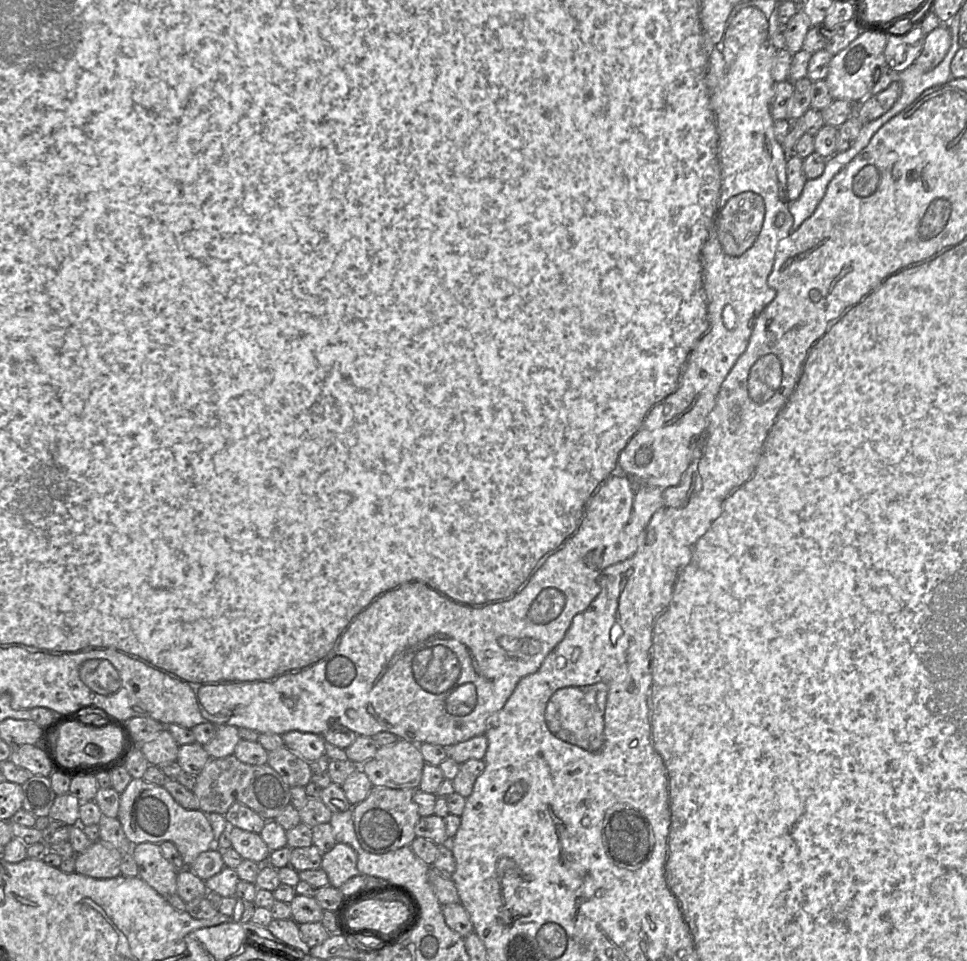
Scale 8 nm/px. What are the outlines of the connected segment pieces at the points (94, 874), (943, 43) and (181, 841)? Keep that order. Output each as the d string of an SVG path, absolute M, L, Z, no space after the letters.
M99 840L75 855L75 872L95 879L112 879L121 875L122 861L117 848Z
M941 23L925 35L923 48L914 63L922 70L932 70L944 59L950 46L950 31L946 24Z
M143 778L132 779L121 794L118 819L133 846L171 842L181 854L185 867L191 866L201 853L215 845L213 829L203 811L183 808L164 787L146 782Z

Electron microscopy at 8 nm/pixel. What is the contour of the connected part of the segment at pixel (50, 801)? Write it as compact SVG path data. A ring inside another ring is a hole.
M32 776L21 787L23 790L22 809L36 818L48 817L57 797L50 777Z

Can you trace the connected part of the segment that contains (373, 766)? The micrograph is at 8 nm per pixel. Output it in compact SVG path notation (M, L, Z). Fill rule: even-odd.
M397 739L378 748L375 755L361 765L361 769L373 786L417 789L425 763L419 745Z

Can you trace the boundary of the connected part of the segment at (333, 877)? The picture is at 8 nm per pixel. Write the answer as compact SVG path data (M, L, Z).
M337 842L322 856L320 867L327 875L329 886L341 887L347 880L360 874L357 868L357 853L348 844Z

